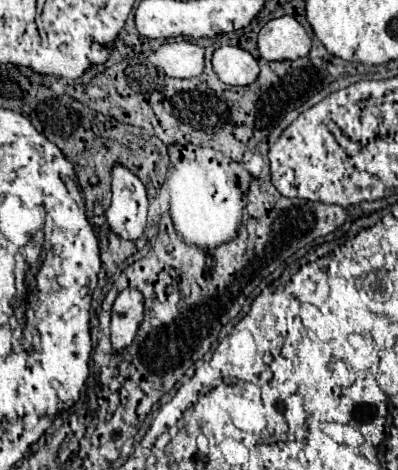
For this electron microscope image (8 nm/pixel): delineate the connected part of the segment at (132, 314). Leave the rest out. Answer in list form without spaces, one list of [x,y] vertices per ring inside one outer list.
[[[128,286],[116,296],[112,306],[110,318],[112,354],[124,352],[132,344],[142,320],[144,320],[144,296],[138,288]]]

